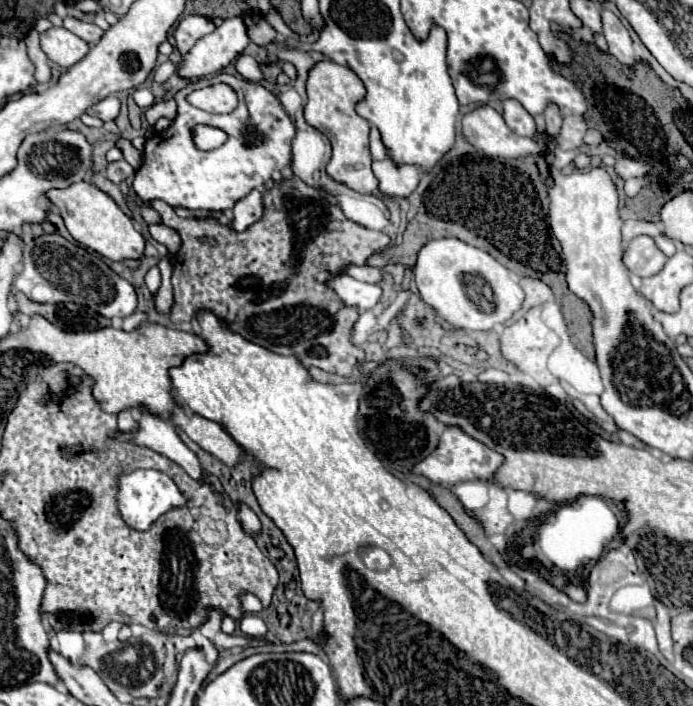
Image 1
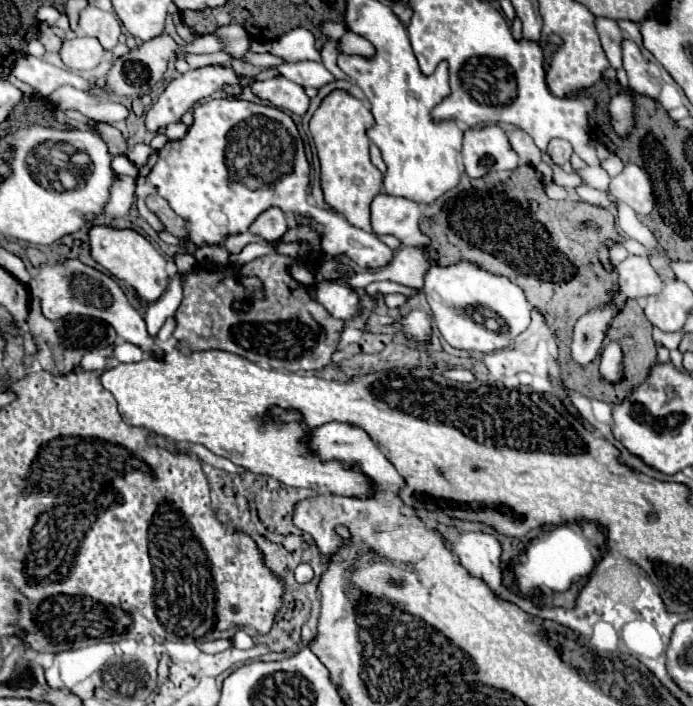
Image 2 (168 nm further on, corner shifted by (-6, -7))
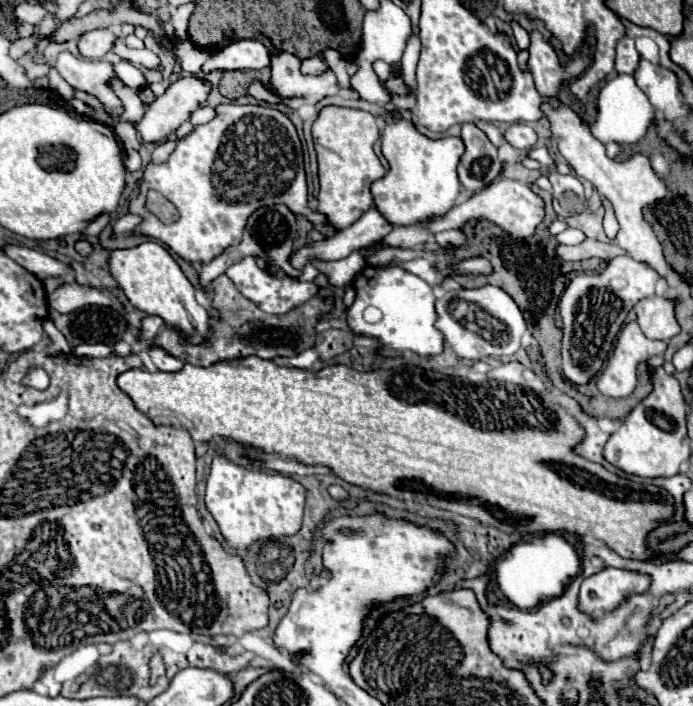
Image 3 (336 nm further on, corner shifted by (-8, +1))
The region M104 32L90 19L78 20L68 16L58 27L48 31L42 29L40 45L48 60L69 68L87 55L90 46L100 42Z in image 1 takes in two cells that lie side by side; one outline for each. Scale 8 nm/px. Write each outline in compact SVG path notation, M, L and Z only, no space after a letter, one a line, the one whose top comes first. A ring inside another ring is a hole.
M68 16L62 19L61 24L65 29L74 33L74 35L81 37L81 39L87 41L91 46L100 42L100 39L105 32L90 19L78 20Z
M62 24L48 31L42 29L40 45L47 59L54 61L62 68L69 68L80 62L90 51L90 44L81 37L65 29Z

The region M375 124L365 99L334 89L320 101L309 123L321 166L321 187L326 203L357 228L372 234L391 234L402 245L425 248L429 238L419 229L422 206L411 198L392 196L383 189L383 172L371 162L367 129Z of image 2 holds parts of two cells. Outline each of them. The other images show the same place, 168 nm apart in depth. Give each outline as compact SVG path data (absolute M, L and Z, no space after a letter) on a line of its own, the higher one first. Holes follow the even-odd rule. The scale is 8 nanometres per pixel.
M334 89L320 101L309 123L309 133L316 146L317 156L321 166L321 187L326 203L338 214L346 217L346 220L357 228L361 228L372 234L374 229L371 225L371 205L375 195L383 190L383 172L380 172L371 162L369 147L371 140L368 139L367 129L375 124L372 111L365 99L355 98L347 90Z
M383 189L377 195L371 205L371 225L375 234L387 235L398 238L402 245L413 246L416 248L425 248L429 244L429 238L419 229L419 218L422 214L422 206L411 198L403 196L392 196Z

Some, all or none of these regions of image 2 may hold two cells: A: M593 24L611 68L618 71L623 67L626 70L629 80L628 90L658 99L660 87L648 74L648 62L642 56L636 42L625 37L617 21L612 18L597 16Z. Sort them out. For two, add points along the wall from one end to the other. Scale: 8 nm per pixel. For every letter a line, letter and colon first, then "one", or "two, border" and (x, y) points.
A: two, border (625, 38), (620, 41), (620, 55), (623, 66)

